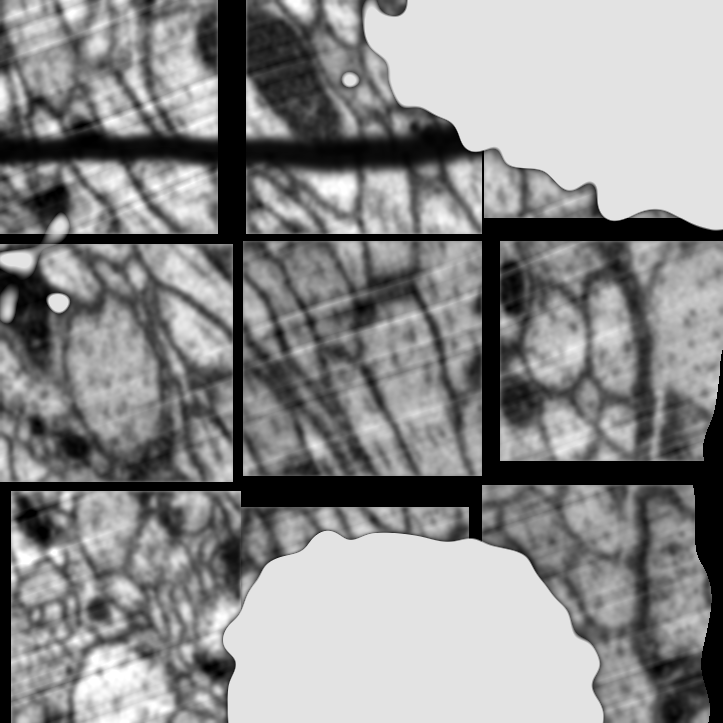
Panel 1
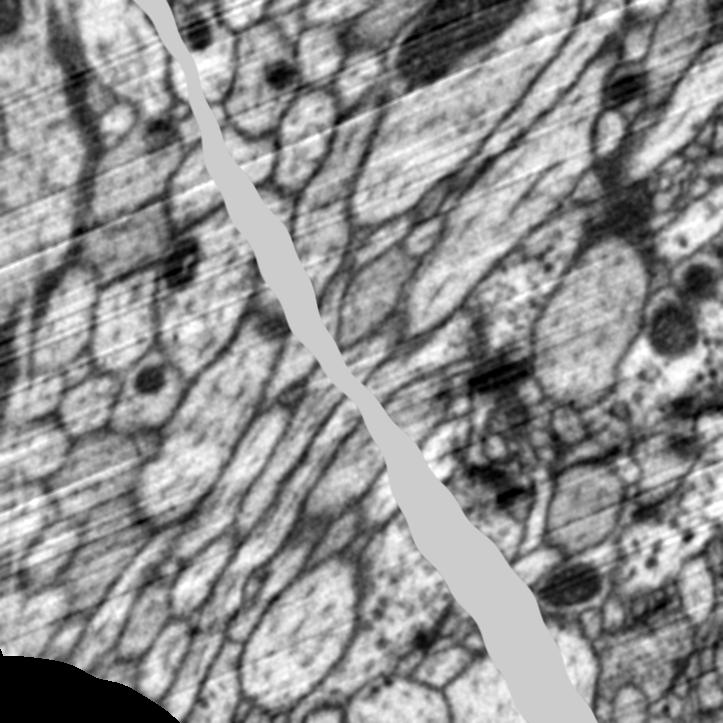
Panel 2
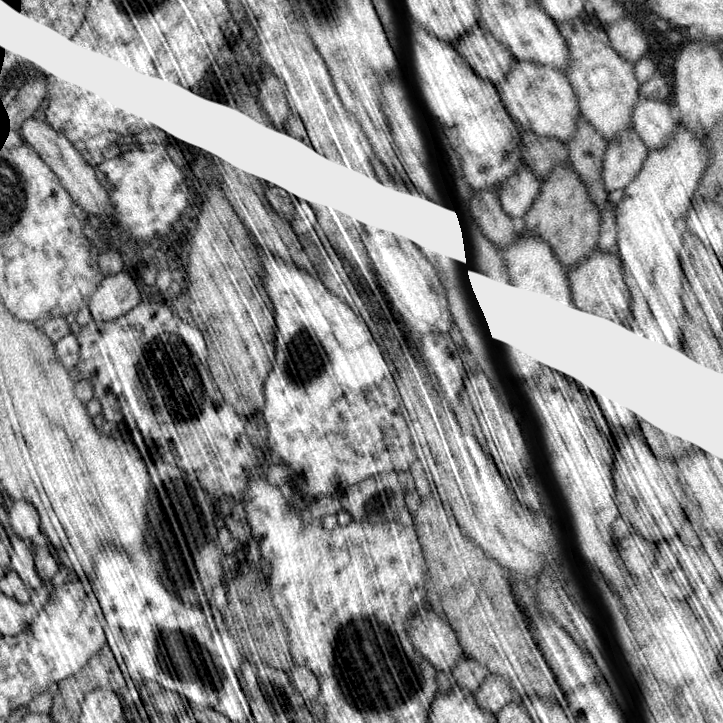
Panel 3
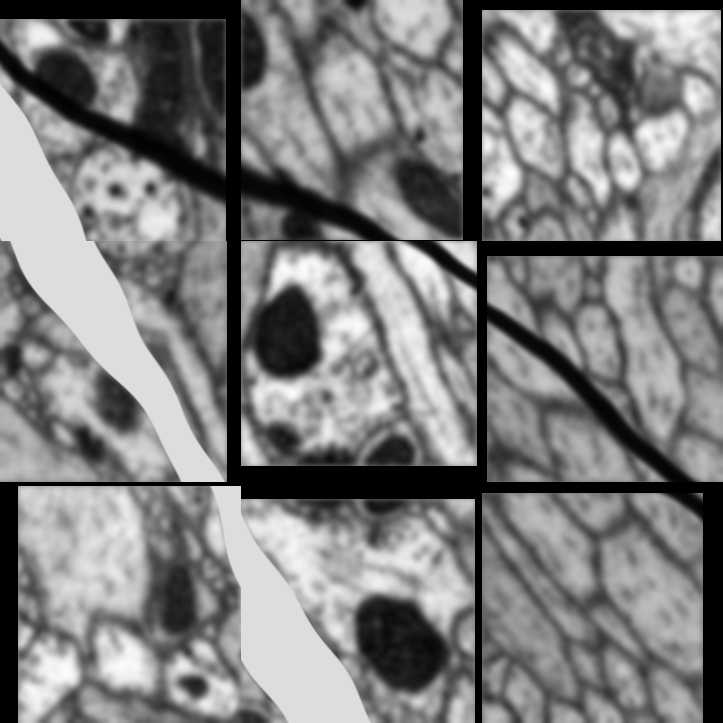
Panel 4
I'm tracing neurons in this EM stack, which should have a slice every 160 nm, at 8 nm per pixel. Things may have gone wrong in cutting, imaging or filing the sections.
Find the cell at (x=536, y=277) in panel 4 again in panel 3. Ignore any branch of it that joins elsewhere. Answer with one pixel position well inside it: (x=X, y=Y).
(x=561, y=215)

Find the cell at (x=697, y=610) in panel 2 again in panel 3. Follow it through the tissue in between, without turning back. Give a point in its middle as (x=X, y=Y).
(x=99, y=714)

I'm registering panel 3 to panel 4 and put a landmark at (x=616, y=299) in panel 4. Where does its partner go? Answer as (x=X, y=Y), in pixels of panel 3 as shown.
(x=636, y=271)

